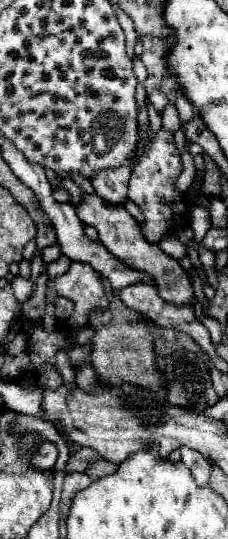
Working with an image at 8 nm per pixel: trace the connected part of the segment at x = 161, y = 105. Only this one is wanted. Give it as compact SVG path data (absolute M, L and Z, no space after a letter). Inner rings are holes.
M153 90L153 92L149 92L149 100L151 100L155 112L157 112L159 116L163 116L163 110L165 110L165 106L167 106L167 98L165 98L165 94L159 92L159 90Z

